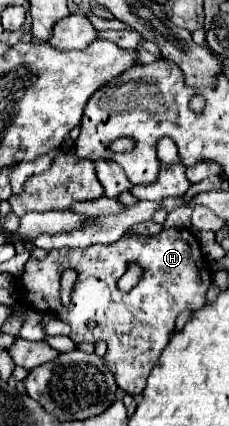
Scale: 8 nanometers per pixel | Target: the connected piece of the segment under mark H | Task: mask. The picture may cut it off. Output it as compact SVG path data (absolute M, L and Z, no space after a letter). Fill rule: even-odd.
M171 228L163 230L155 236L123 236L115 244L107 246L89 246L85 250L51 250L45 260L29 258L25 264L25 272L21 276L21 288L23 296L29 308L41 310L41 312L55 312L57 318L67 322L71 326L71 340L75 342L95 342L103 340L107 344L105 360L115 370L115 380L119 388L127 394L139 396L143 392L147 374L151 372L151 366L159 360L159 354L163 352L163 346L167 346L167 338L171 338L171 332L175 328L175 318L183 310L199 310L205 304L205 292L211 286L211 270L201 254L201 246L197 236L191 230L185 228ZM127 262L137 262L145 272L141 282L131 292L121 292L117 288L117 280L127 270ZM73 268L77 270L77 282L71 294L69 306L61 304L61 274L63 270ZM89 320L95 322L95 328L89 328Z

